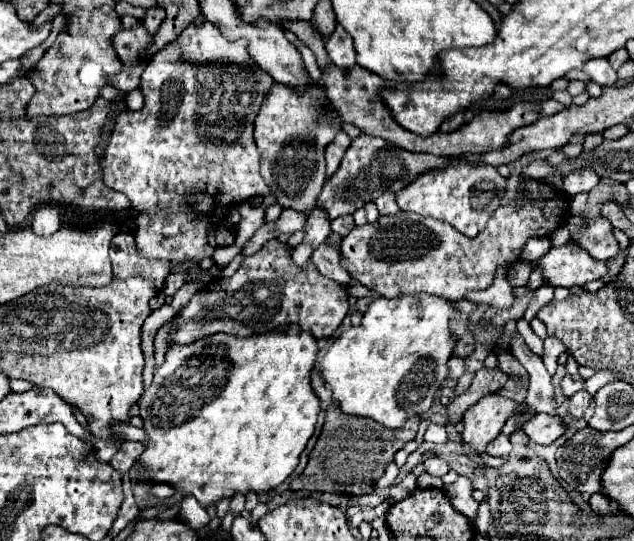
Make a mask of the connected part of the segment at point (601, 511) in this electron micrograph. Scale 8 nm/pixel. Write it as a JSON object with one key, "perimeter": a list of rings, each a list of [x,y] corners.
{"perimeter":[[[598,492],[590,498],[590,508],[592,508],[592,512],[598,514],[598,516],[612,516],[612,514],[618,512],[618,510],[610,510],[610,500],[608,500],[606,496],[598,494]]]}

